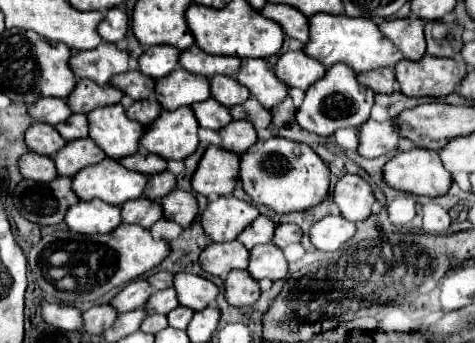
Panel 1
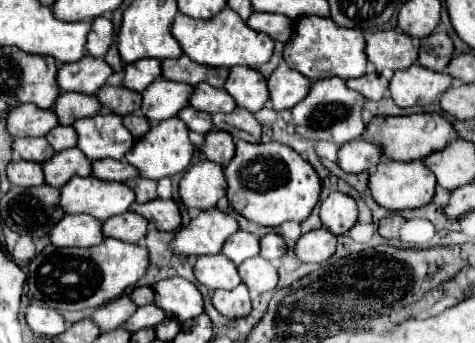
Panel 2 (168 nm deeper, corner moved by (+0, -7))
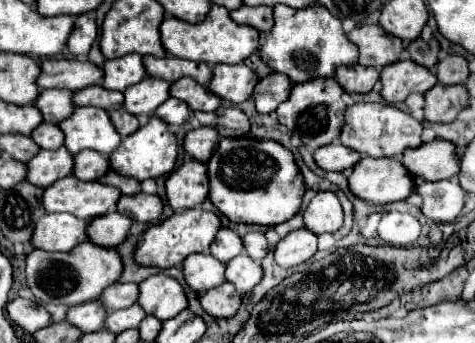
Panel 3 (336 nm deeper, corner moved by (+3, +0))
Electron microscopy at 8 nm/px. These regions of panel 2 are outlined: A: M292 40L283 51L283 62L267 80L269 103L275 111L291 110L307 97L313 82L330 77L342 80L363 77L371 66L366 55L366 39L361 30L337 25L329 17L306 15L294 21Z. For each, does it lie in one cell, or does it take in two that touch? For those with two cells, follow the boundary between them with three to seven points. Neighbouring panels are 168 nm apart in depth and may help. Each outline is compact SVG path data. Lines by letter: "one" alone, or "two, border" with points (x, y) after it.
A: two, border (283, 62), (301, 72), (312, 82)

